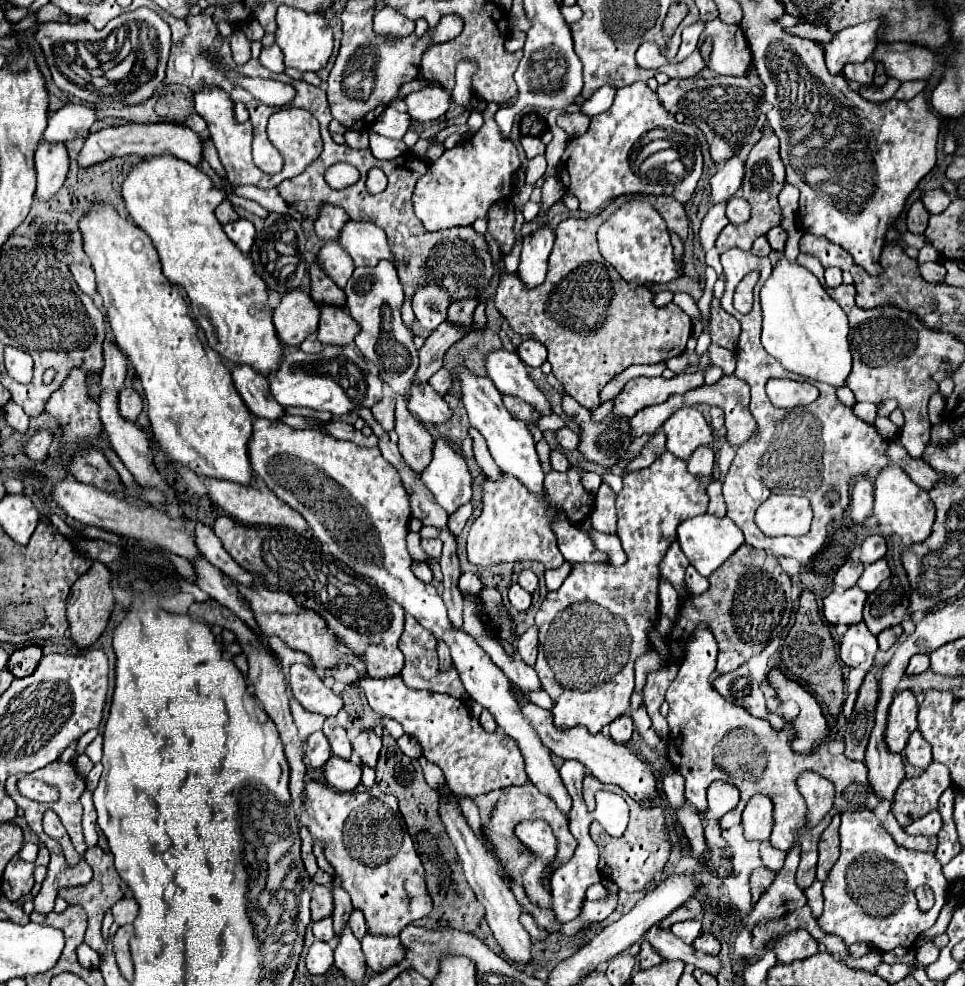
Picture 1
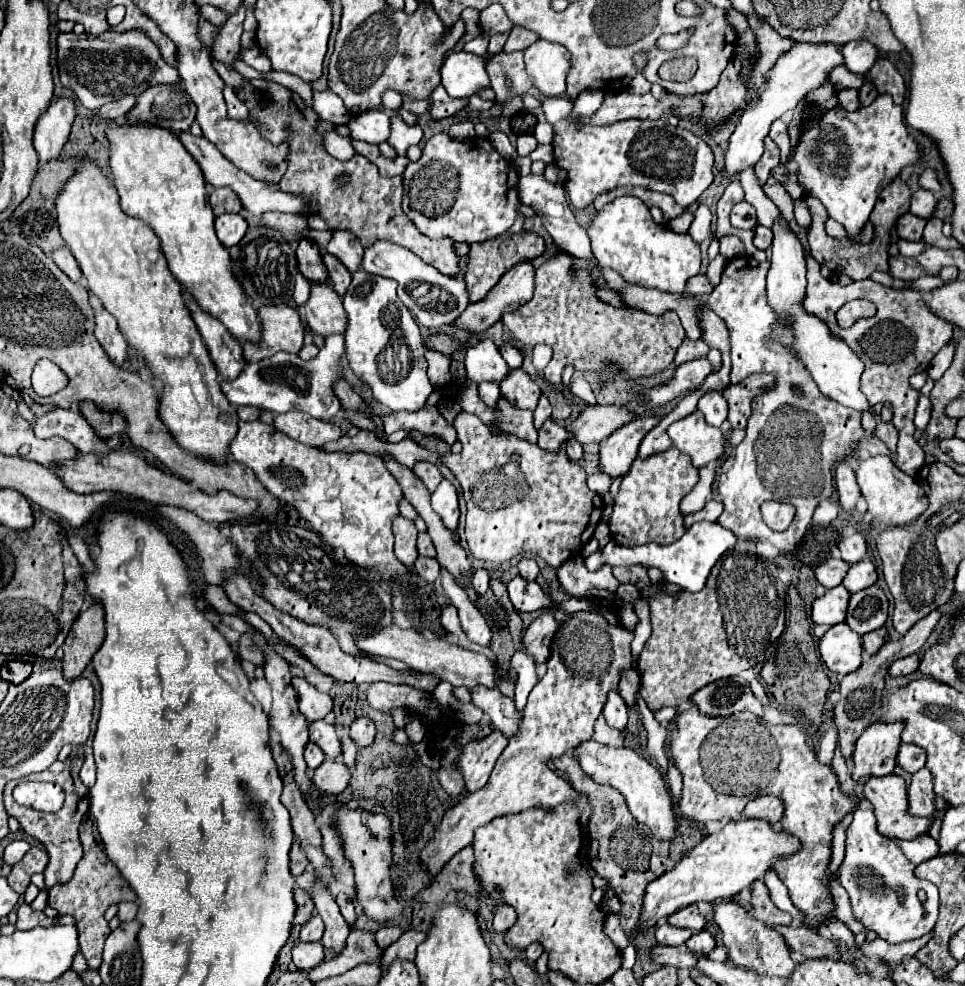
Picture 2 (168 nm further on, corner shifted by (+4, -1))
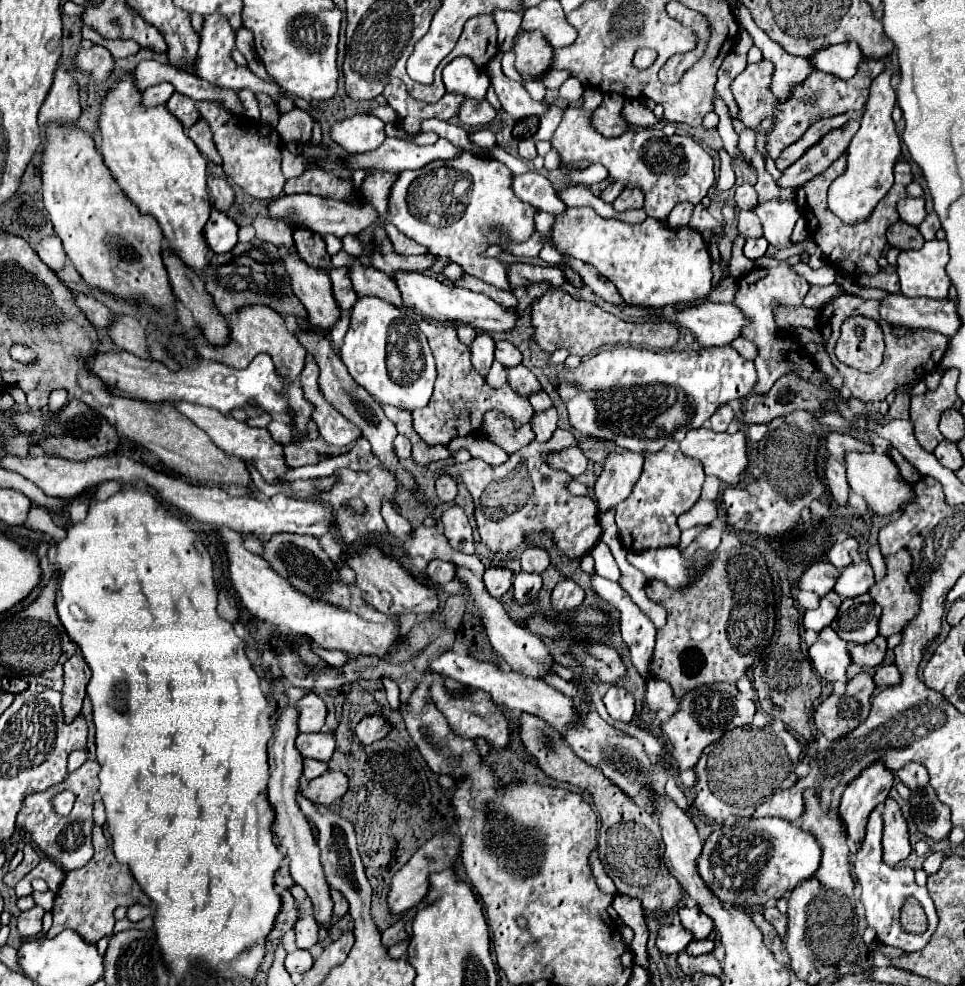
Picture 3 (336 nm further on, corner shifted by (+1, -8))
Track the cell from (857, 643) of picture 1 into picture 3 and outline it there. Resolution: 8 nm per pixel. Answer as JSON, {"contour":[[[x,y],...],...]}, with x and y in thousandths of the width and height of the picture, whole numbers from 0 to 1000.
{"contour":[[[861,636],[849,640],[847,650],[838,656],[838,668],[849,687],[855,691],[878,691],[876,678],[882,672],[880,654],[867,646]]]}

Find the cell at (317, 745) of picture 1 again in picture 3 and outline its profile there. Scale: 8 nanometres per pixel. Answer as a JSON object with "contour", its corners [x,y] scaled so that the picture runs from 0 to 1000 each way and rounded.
{"contour":[[[316,770],[316,772],[314,772],[314,788],[316,788],[318,792],[335,786],[337,782],[339,782],[339,776],[337,776],[335,772],[326,772],[326,770]]]}

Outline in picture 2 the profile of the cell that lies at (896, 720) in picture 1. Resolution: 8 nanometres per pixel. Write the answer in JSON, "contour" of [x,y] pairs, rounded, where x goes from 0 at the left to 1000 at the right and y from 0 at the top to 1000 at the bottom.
{"contour":[[[904,732],[895,744],[889,748],[887,753],[887,761],[885,761],[885,783],[883,789],[889,791],[893,787],[916,787],[922,785],[928,777],[928,765],[933,759],[933,744],[935,744],[935,732]]]}

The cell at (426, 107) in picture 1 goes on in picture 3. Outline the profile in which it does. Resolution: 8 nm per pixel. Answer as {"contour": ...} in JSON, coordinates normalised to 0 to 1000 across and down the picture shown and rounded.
{"contour":[[[484,100],[480,106],[478,106],[478,113],[476,113],[476,121],[482,125],[482,127],[505,127],[513,121],[515,113],[511,111],[511,106],[505,102],[505,100]]]}

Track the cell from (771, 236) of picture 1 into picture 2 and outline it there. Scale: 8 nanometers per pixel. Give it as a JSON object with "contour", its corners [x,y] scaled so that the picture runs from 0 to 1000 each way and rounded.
{"contour":[[[783,229],[783,239],[781,239],[781,249],[788,252],[788,254],[794,254],[798,252],[798,245],[800,245],[800,233],[798,231],[792,231],[792,229]]]}

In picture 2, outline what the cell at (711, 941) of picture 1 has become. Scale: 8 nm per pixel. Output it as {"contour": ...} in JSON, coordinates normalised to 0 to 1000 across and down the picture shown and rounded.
{"contour":[[[727,943],[727,945],[719,947],[715,953],[711,953],[711,959],[715,961],[715,966],[732,970],[732,968],[736,968],[736,966],[740,963],[742,955],[740,955],[740,951],[738,951],[738,947],[736,947],[736,945]]]}

